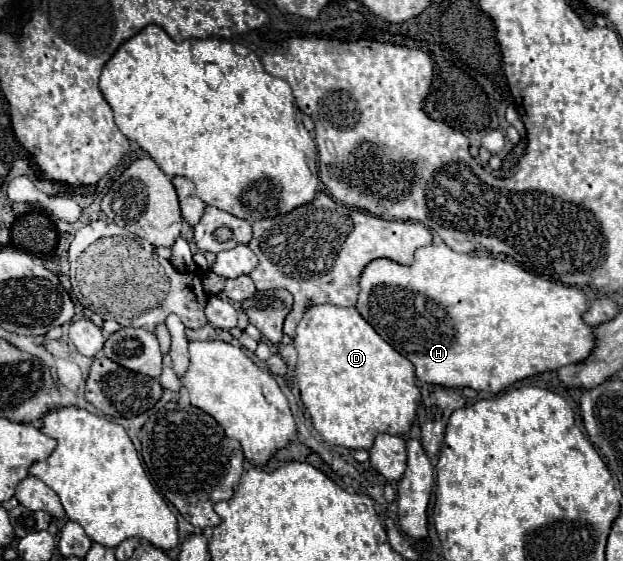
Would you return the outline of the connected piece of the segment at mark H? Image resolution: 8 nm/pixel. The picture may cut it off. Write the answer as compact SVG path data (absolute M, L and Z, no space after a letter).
M445 243L427 245L427 247L417 249L415 261L411 267L391 263L389 259L375 259L375 263L369 263L361 275L361 293L359 293L359 301L357 301L357 311L397 353L401 353L403 357L407 357L415 365L415 375L419 381L431 385L443 385L443 387L451 387L451 389L471 387L475 391L501 393L503 389L507 389L509 385L513 385L515 381L521 381L525 377L531 377L531 375L537 375L543 371L557 371L557 369L571 365L571 363L581 363L595 349L593 327L583 321L583 315L589 311L589 301L587 301L585 291L571 287L571 285L565 285L565 283L547 281L543 277L531 275L529 271L521 269L510 259L499 259L489 255L478 257L472 253L457 253L451 251Z

